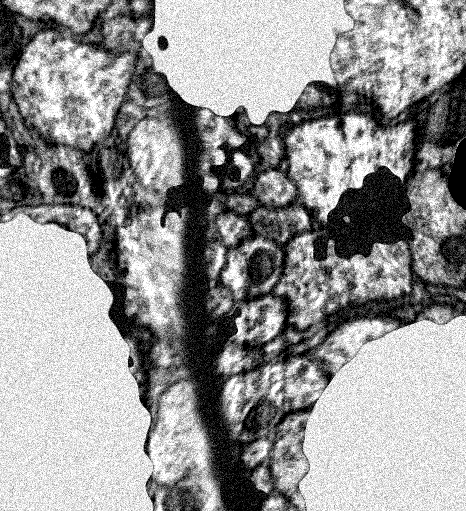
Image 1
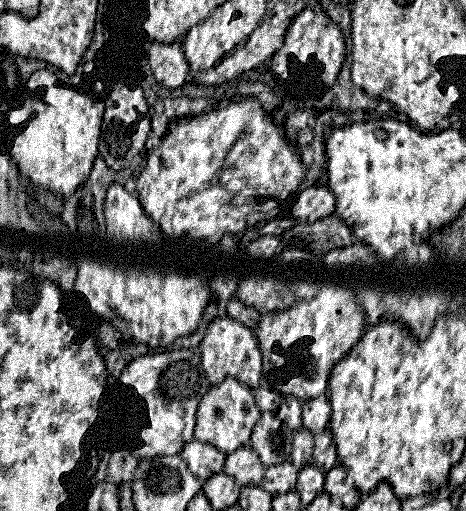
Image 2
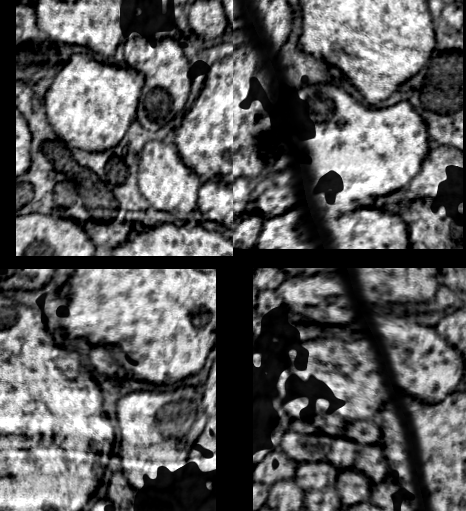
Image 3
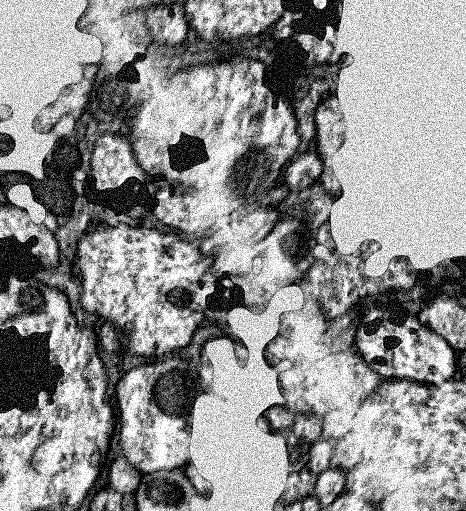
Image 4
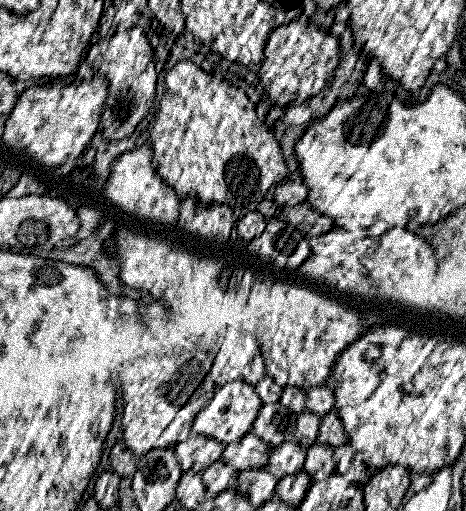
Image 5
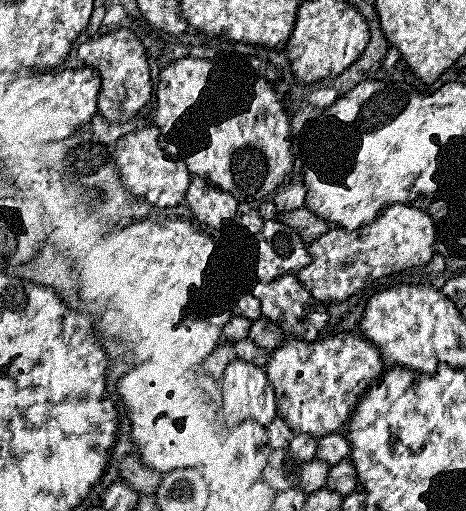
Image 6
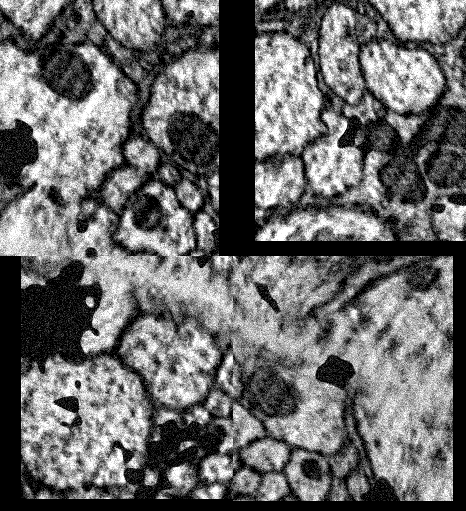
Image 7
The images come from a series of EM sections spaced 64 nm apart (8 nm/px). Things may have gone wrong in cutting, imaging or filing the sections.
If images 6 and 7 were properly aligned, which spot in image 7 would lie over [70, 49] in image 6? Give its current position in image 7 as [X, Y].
[383, 23]

